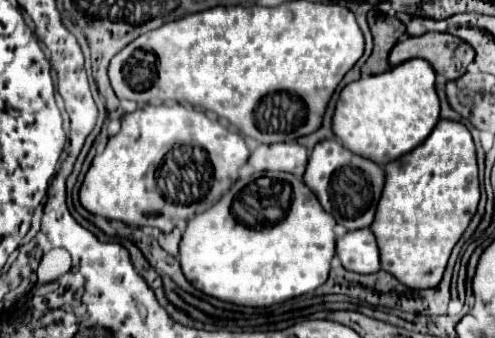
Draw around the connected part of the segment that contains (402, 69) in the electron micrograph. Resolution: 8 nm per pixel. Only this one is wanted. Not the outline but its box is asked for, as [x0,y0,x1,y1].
[333,59,439,165]

